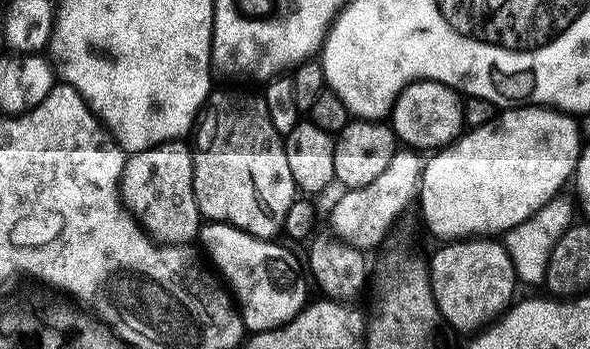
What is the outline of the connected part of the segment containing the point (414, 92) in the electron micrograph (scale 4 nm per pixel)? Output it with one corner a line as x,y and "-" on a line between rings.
413,80
403,92
396,98
392,109
392,127
394,135
403,145
414,150
441,150
447,144
454,143
464,132
464,100
458,89
449,88
447,84
441,84
439,80

